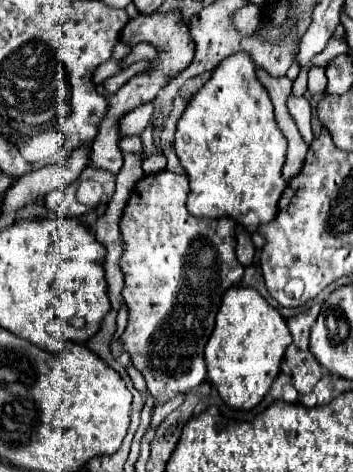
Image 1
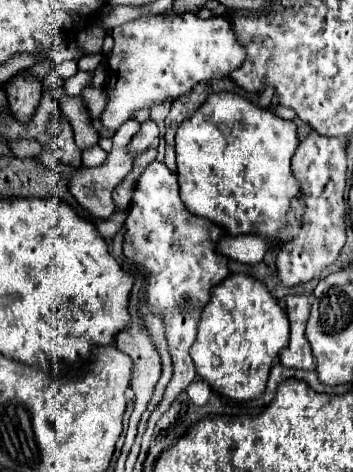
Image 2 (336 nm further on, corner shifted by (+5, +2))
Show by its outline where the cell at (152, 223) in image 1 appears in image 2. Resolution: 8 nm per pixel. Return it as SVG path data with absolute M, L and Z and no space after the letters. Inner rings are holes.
M154 160L146 166L138 178L132 208L126 218L124 256L134 264L150 268L148 302L156 314L166 316L184 296L196 296L196 300L208 300L214 286L218 286L228 272L228 258L214 250L214 244L226 232L208 218L190 214L180 200L176 174L162 162Z

